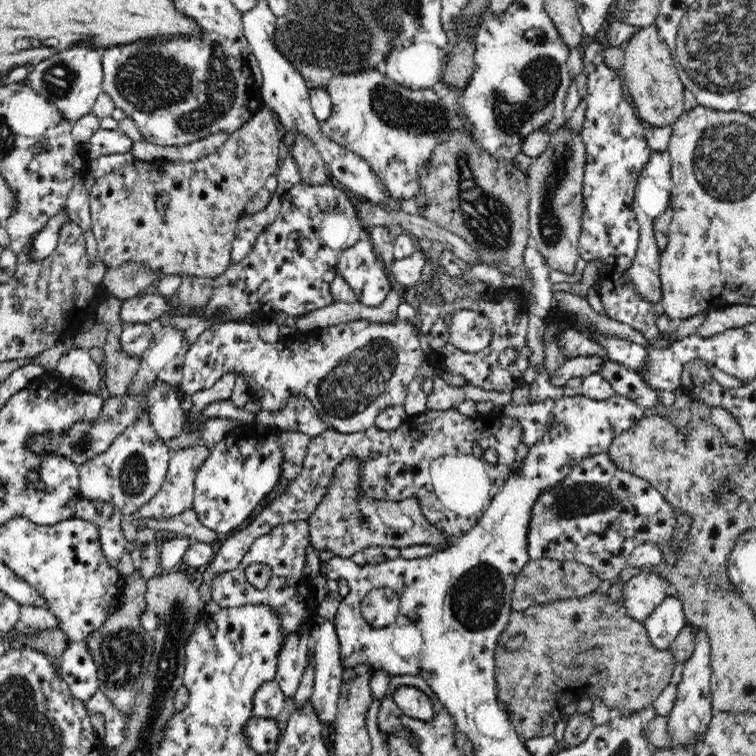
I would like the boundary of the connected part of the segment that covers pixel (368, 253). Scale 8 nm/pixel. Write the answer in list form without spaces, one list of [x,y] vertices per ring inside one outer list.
[[[367,228],[360,240],[337,256],[335,276],[342,278],[358,297],[358,305],[375,307],[387,297],[390,280],[382,268]]]

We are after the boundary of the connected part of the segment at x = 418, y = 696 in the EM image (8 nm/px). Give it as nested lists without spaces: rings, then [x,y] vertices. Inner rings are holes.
[[[406,685],[395,688],[393,700],[402,713],[413,717],[414,720],[430,722],[434,718],[435,709],[433,702],[419,688]]]

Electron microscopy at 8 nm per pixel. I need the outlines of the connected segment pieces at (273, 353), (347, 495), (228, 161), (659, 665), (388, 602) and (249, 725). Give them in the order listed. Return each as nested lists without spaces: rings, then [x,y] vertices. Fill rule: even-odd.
[[[396,317],[388,322],[357,318],[326,328],[309,329],[306,332],[295,329],[288,337],[281,337],[276,342],[264,341],[254,323],[230,320],[209,326],[200,334],[198,340],[188,347],[178,388],[188,394],[194,394],[214,386],[225,372],[234,371],[236,376],[246,379],[249,399],[257,400],[261,410],[278,414],[282,408],[286,408],[292,396],[305,396],[329,428],[352,434],[374,426],[383,408],[398,406],[401,409],[409,382],[425,359],[426,355],[419,339],[418,321],[414,323],[408,318]]]
[[[354,456],[344,459],[340,466],[334,468],[330,488],[326,490],[316,510],[307,518],[311,547],[316,556],[320,552],[332,552],[336,557],[351,558],[356,552],[376,546],[399,549],[428,543],[443,546],[447,537],[426,520],[418,496],[410,496],[398,502],[376,500],[367,496],[361,488],[362,477],[363,462]]]
[[[262,108],[208,156],[192,162],[135,159],[132,164],[96,179],[89,190],[88,199],[91,230],[96,238],[101,262],[108,269],[133,262],[160,279],[176,274],[213,280],[220,278],[231,264],[232,243],[245,205],[266,186],[266,180],[279,170],[278,142],[280,138],[276,120],[268,113],[268,109]]]
[[[591,593],[580,599],[562,599],[550,603],[534,604],[524,611],[512,611],[510,613],[506,628],[499,634],[498,644],[495,650],[495,681],[497,694],[502,704],[506,705],[506,713],[510,718],[510,723],[514,725],[515,731],[523,739],[542,738],[553,734],[554,725],[557,719],[564,714],[564,706],[570,700],[578,701],[583,696],[592,697],[593,694],[599,694],[607,706],[616,714],[630,714],[634,710],[642,710],[671,683],[672,672],[676,666],[676,657],[672,651],[658,650],[651,644],[645,625],[636,622],[626,614],[626,609],[622,604],[614,604],[607,595]]]
[[[388,587],[368,590],[361,602],[361,615],[372,628],[386,628],[394,624],[400,610],[397,592]]]
[[[250,717],[242,727],[249,746],[256,754],[270,752],[276,748],[276,738],[278,738],[278,727],[274,719]]]

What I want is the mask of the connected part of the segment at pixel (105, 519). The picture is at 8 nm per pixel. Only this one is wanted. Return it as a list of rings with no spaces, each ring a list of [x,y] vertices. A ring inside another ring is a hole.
[[[81,499],[75,506],[75,516],[80,520],[88,520],[97,526],[102,554],[106,563],[117,570],[120,560],[126,554],[126,542],[121,529],[121,518],[124,516],[110,503],[96,503]]]

